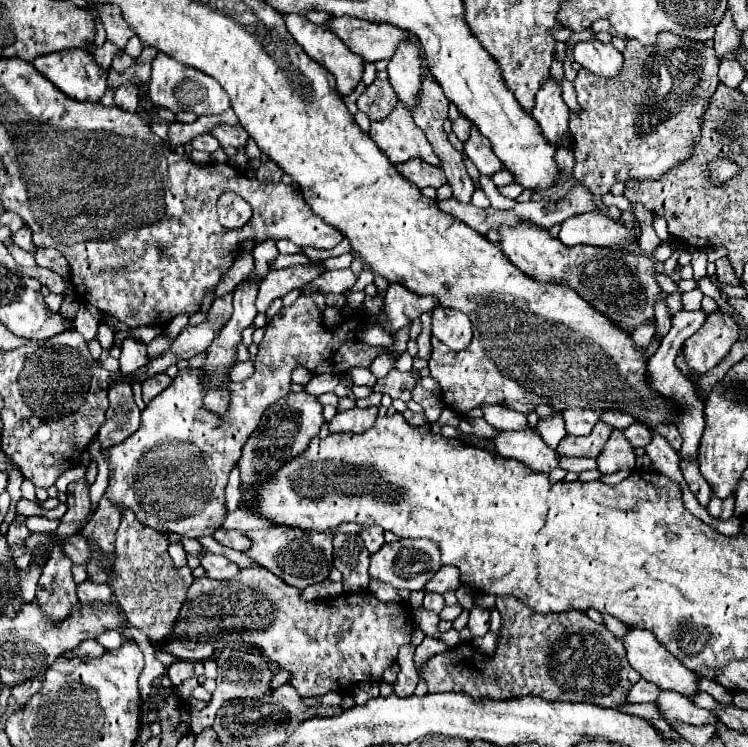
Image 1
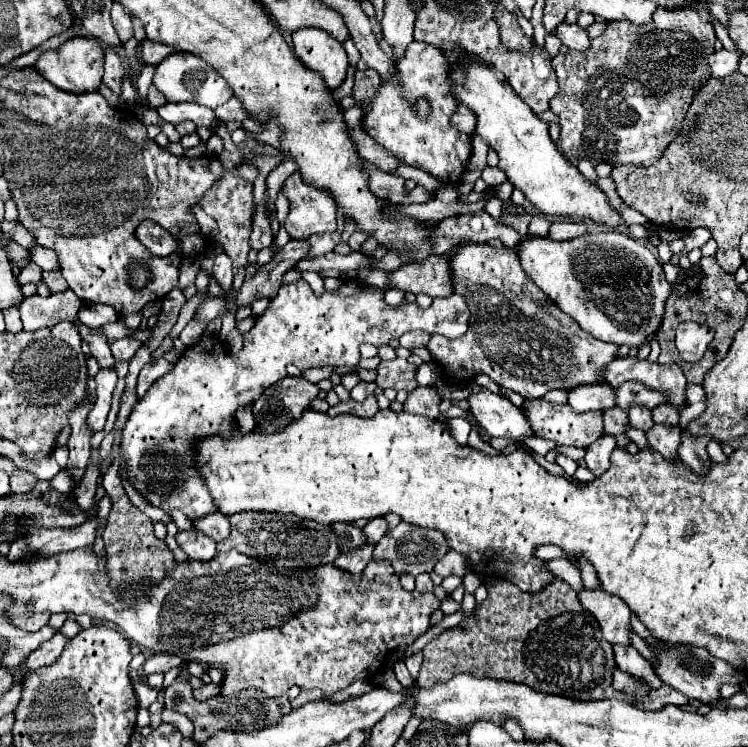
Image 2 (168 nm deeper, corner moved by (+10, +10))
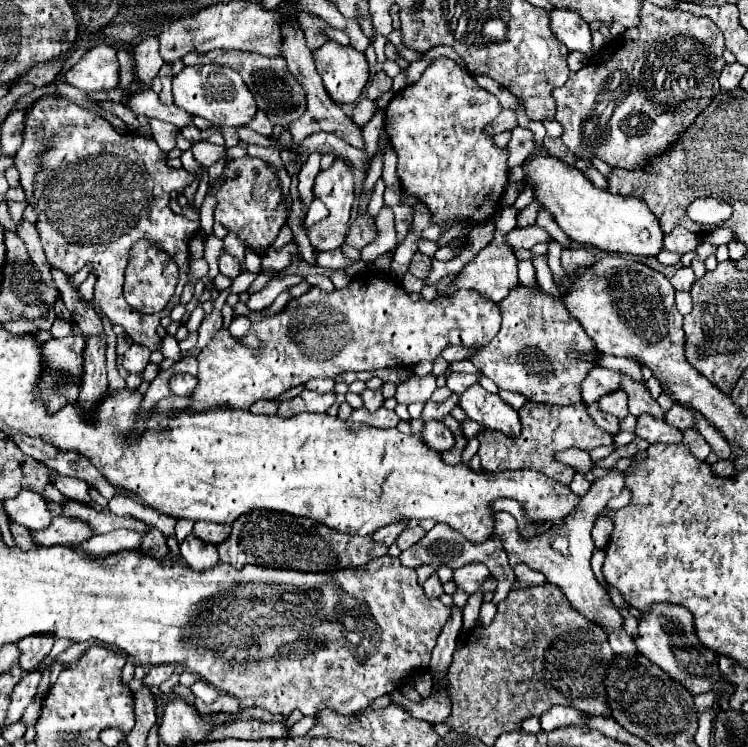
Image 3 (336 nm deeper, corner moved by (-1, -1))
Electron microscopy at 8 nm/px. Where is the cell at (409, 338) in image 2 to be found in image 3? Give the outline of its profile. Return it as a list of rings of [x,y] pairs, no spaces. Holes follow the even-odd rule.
[[[446,347],[444,353],[440,353],[440,357],[444,357],[448,363],[452,361],[460,361],[460,359],[466,359],[474,349],[464,349],[464,347]]]

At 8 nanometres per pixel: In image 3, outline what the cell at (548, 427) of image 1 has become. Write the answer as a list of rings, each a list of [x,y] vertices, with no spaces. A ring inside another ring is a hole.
[[[594,367],[588,377],[582,381],[582,403],[590,405],[598,401],[602,395],[614,393],[620,389],[620,371],[610,371],[604,367]]]

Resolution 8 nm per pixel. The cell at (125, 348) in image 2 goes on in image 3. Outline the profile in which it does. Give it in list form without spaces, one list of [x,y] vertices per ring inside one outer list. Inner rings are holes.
[[[132,343],[132,347],[122,355],[122,365],[128,373],[142,373],[150,363],[150,351],[144,345]]]

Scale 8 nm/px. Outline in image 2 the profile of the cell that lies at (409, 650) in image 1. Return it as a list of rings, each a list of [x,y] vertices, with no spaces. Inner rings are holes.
[[[397,662],[397,664],[395,664],[395,676],[397,676],[397,680],[399,680],[405,688],[413,686],[413,678],[411,678],[405,662]]]

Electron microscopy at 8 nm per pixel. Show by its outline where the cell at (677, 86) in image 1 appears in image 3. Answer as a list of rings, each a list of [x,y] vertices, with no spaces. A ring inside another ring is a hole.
[[[650,1],[644,3],[640,17],[640,25],[626,29],[618,39],[620,43],[614,47],[614,53],[612,45],[602,49],[580,71],[570,73],[564,87],[552,93],[558,105],[556,121],[564,125],[562,141],[578,159],[600,157],[610,167],[628,171],[648,169],[650,159],[672,149],[676,139],[710,105],[718,89],[718,77],[726,65],[722,57],[724,39],[712,21],[684,11],[666,11]]]

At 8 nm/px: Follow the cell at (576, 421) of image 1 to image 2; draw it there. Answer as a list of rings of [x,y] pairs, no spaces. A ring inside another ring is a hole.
[[[583,384],[569,394],[569,406],[575,412],[605,410],[615,406],[615,390],[611,384]]]

